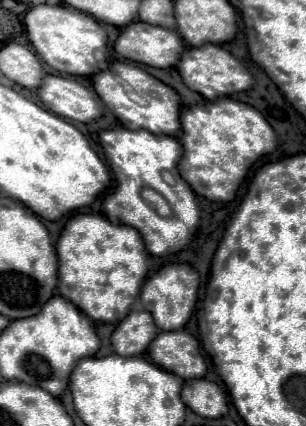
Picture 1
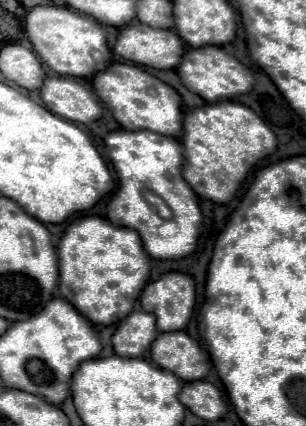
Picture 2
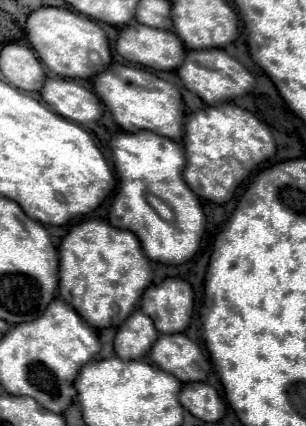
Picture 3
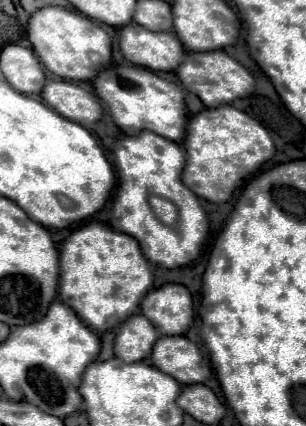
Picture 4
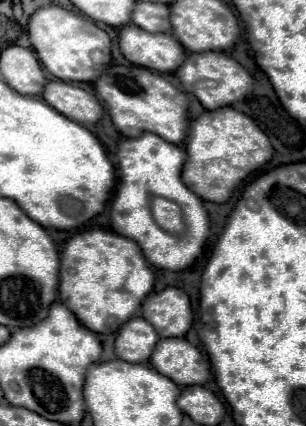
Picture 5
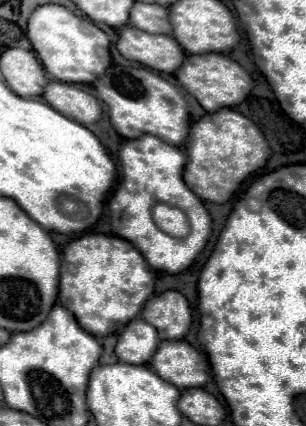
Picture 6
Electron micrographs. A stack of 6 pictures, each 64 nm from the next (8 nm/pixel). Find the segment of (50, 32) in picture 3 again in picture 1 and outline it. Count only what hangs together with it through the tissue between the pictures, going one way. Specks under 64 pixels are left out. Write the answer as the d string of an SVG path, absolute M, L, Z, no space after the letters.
M36 6L32 8L26 18L26 32L28 40L36 48L38 56L54 70L70 76L92 76L100 70L100 64L94 58L96 50L106 52L106 32L96 22L96 18L74 10L70 6Z

